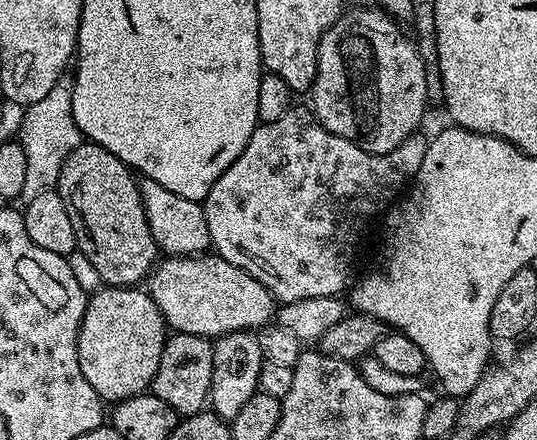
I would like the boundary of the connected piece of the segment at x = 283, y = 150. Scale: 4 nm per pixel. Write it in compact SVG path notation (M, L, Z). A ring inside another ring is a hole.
M290 108L274 122L260 123L254 130L251 140L247 140L241 155L225 169L223 176L219 176L219 180L213 185L208 196L205 197L203 205L207 216L207 232L212 249L223 260L235 264L235 268L239 268L250 274L255 280L259 280L259 284L266 286L278 303L315 300L315 296L336 298L344 295L354 281L353 265L357 262L357 249L361 246L361 233L364 232L365 225L376 214L378 216L384 215L394 205L398 195L417 177L419 164L423 164L423 156L427 156L427 148L429 147L429 138L423 135L424 133L421 132L413 134L407 140L403 140L403 144L391 148L391 152L386 154L372 154L363 148L359 148L351 140L347 140L343 136L335 136L335 132L323 128L323 124L319 124L319 120L313 115L312 109L309 108L305 108L305 110Z

